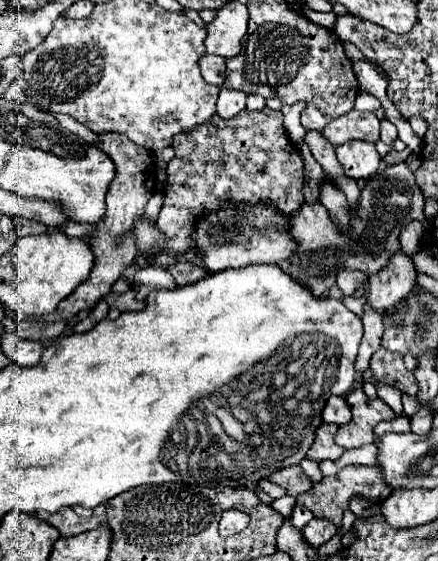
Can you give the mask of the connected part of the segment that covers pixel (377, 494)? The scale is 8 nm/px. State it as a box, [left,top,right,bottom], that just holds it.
[297,465,391,527]

